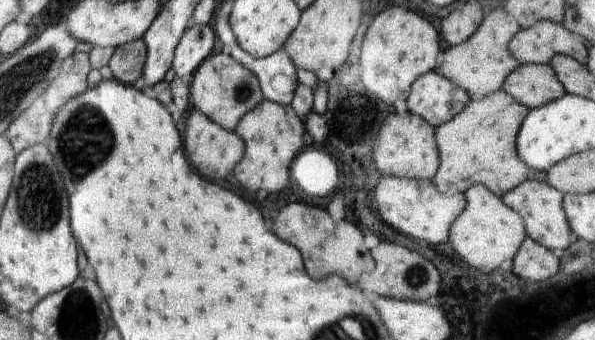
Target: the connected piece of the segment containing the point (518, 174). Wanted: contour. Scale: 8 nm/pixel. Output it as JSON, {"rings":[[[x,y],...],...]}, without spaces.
{"rings":[[[503,89],[486,95],[484,99],[470,100],[454,119],[435,128],[439,167],[431,179],[436,189],[453,196],[473,185],[488,187],[496,197],[502,197],[531,177],[528,165],[518,157],[516,135],[529,109],[519,104]]]}

